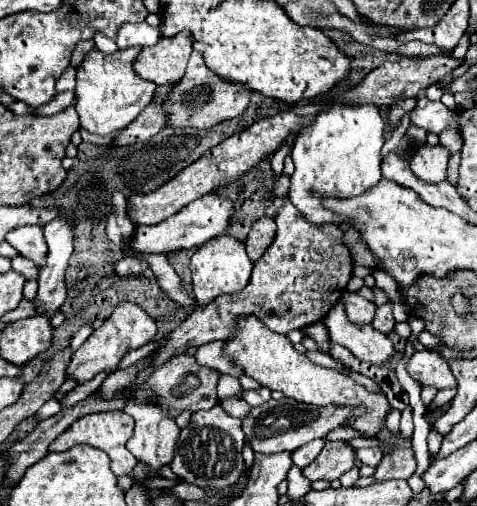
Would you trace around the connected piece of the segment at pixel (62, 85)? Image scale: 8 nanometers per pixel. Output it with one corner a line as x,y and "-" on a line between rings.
69,67
63,72
61,77
56,82
56,90
58,93
74,90
76,86
76,69

